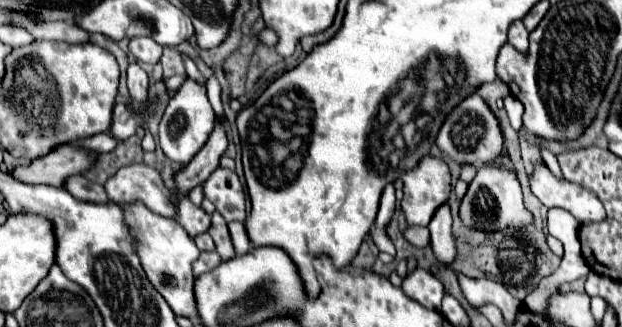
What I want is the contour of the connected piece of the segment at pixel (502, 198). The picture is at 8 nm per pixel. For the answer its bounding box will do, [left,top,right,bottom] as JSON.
[459,165,533,233]

